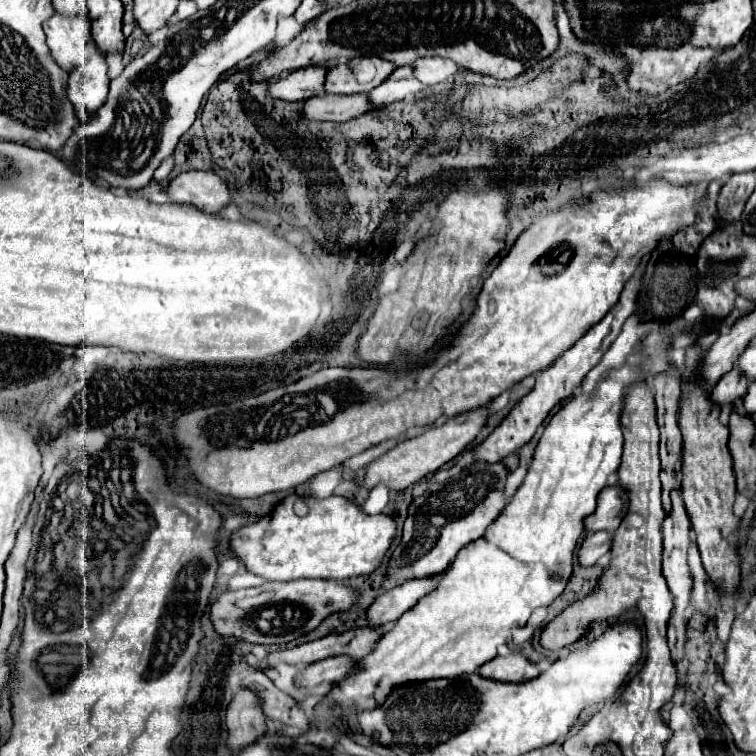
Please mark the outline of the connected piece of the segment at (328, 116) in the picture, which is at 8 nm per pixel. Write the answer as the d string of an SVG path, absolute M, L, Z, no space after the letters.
M319 94L307 98L301 108L301 116L307 120L331 120L331 122L347 122L353 116L361 116L371 112L371 104L367 104L367 94L351 94L351 96L327 96Z

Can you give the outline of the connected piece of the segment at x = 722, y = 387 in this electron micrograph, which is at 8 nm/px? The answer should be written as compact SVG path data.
M731 370L727 374L721 376L721 380L715 384L711 398L715 400L715 404L733 404L737 398L743 398L745 392L749 388L749 378L739 372L739 370Z

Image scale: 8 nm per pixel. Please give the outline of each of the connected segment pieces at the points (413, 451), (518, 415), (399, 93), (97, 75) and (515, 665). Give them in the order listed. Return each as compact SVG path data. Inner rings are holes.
M477 408L465 414L459 414L455 418L445 420L443 424L425 428L419 436L409 438L405 442L399 442L391 450L387 450L383 456L371 460L365 466L365 474L359 478L359 486L365 490L375 488L377 484L387 484L391 490L405 490L425 478L427 474L433 474L437 468L441 468L445 462L453 460L467 444L471 444L479 432L479 428L487 420L487 408Z
M641 262L639 268L635 270L635 274L631 276L631 280L625 284L621 296L619 296L619 302L615 304L615 308L611 308L607 312L607 316L597 322L595 326L591 326L591 330L579 338L563 356L559 356L549 368L545 368L543 372L539 372L537 376L537 386L527 394L523 396L515 408L503 418L503 422L499 426L495 426L495 430L481 442L477 444L471 452L473 452L473 460L483 460L483 462L501 462L507 454L511 452L517 452L523 444L527 444L533 434L537 432L537 428L543 424L543 420L547 418L547 414L563 400L571 398L575 394L575 390L581 386L585 374L601 360L601 356L607 352L607 348L613 344L613 340L619 336L621 328L623 328L623 322L635 312L635 306L637 306L637 294L639 294L639 286L641 286L641 280L643 280L643 274L645 274L645 264Z
M399 66L395 68L395 72L391 72L391 76L385 82L381 82L377 88L369 92L369 102L375 108L385 108L393 102L399 102L407 94L415 94L423 90L425 86L413 76L411 66Z
M95 48L83 66L70 72L67 84L67 98L75 106L76 116L81 123L85 122L87 114L101 108L107 98L107 88L109 78L105 56Z
M509 654L509 656L497 656L485 662L479 668L479 674L491 680L499 680L499 682L525 682L525 680L535 678L539 670L525 656Z

